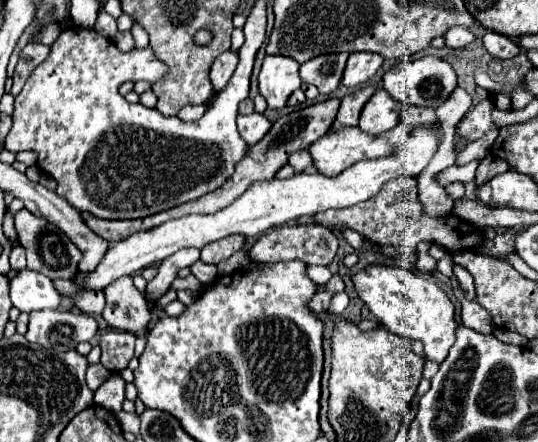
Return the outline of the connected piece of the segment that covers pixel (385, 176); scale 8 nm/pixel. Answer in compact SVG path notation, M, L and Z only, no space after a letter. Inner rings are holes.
M436 119L436 121L422 123L416 129L412 129L408 133L408 137L394 147L392 155L382 157L382 159L356 163L350 169L342 171L338 177L324 177L320 173L314 173L314 175L300 173L290 179L256 181L236 201L232 201L228 207L220 209L218 213L188 215L182 219L172 219L172 221L166 221L154 229L134 233L132 237L128 237L124 241L112 243L106 257L102 259L102 263L78 283L78 291L80 293L104 291L116 277L134 275L154 263L160 263L162 259L170 257L172 253L176 253L178 249L184 249L184 247L202 249L206 243L218 241L218 239L234 235L234 233L240 233L246 237L262 235L264 231L284 225L286 221L298 219L302 215L316 215L316 213L330 209L330 207L342 209L342 207L350 207L360 201L366 201L366 199L374 197L382 189L382 185L390 179L396 179L402 175L418 177L428 167L432 157L436 155L440 143L442 143L442 125Z

